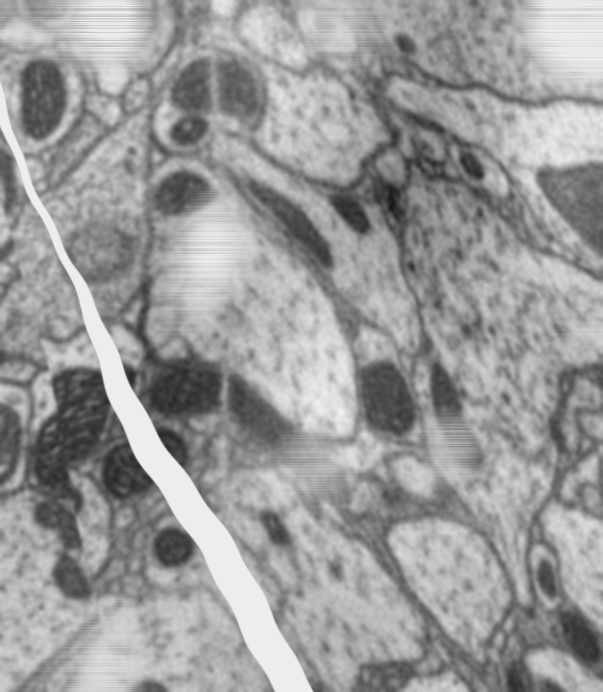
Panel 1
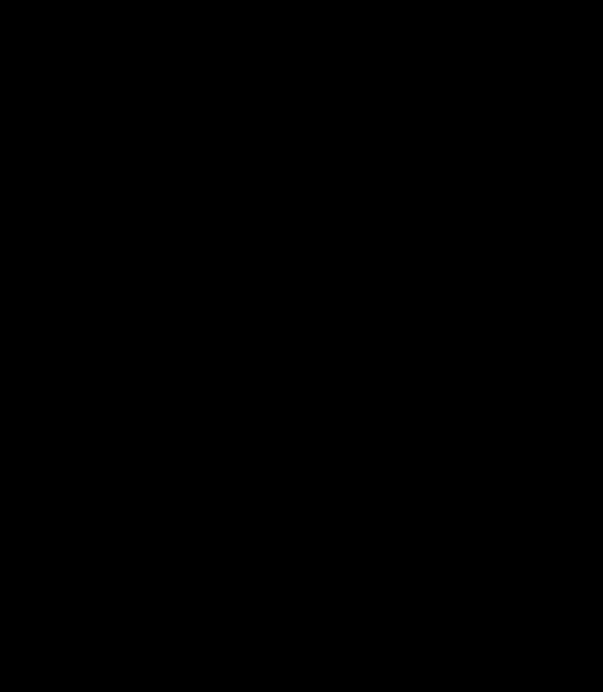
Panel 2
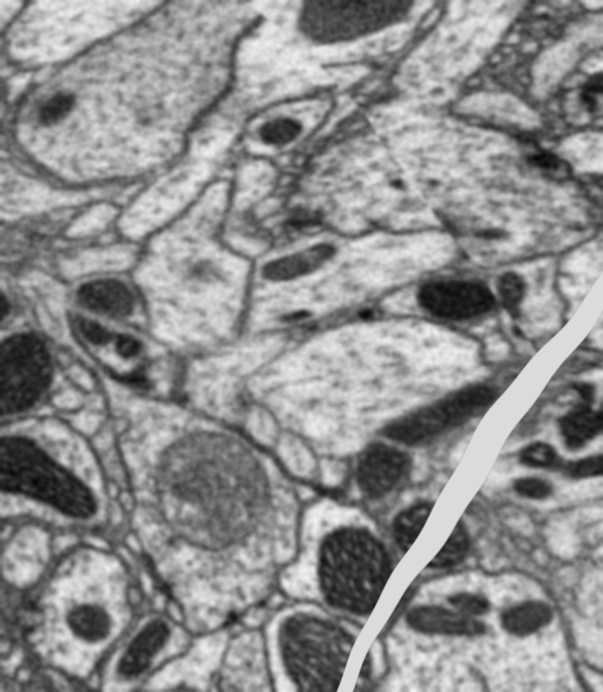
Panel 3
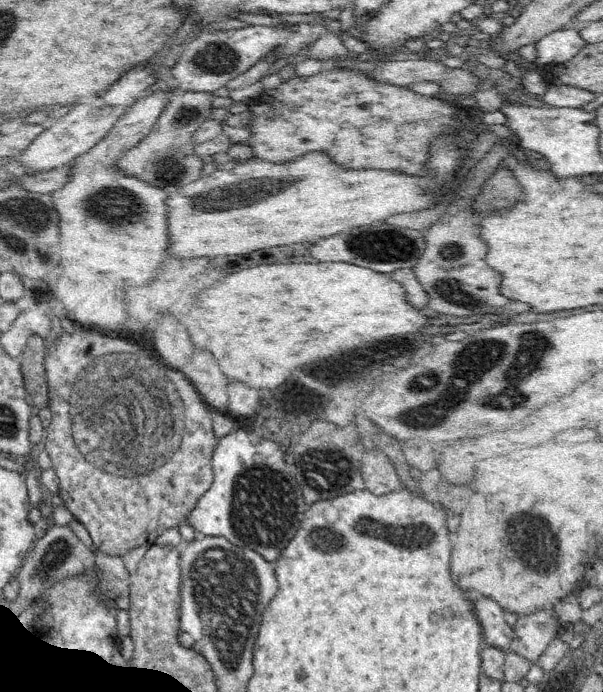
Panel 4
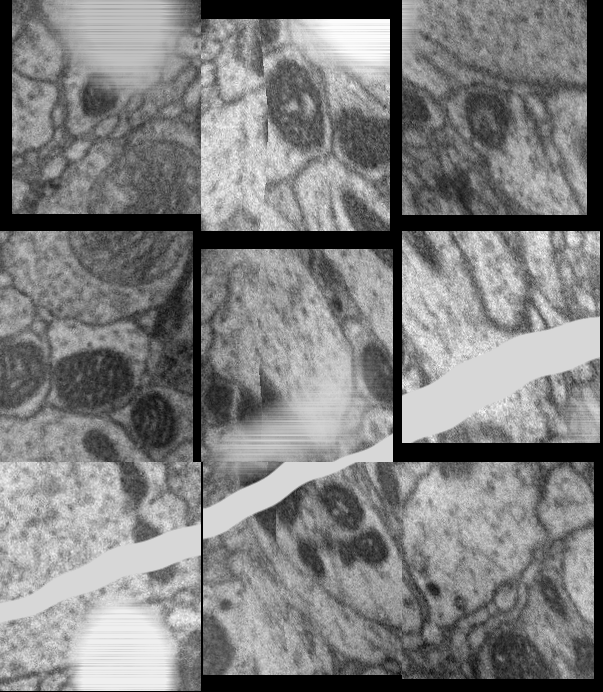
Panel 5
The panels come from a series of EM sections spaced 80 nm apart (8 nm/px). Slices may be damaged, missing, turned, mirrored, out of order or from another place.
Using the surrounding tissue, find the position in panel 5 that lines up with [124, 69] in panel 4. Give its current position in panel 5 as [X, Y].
[438, 34]

